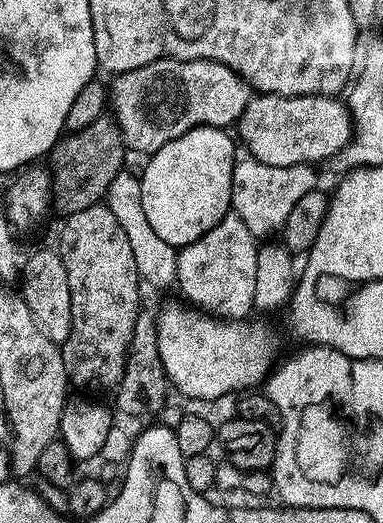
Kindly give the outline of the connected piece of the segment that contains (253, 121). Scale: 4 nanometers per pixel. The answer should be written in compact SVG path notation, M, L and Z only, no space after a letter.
M253 94L252 100L242 113L238 130L243 150L260 162L272 166L302 164L319 165L337 155L349 141L354 128L347 102L332 95L285 95Z

